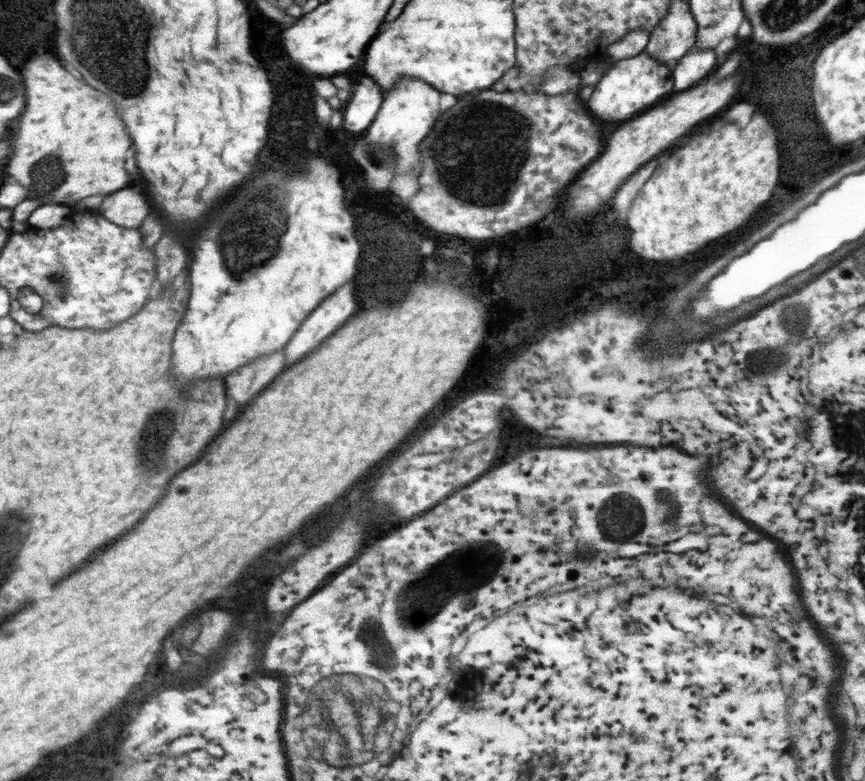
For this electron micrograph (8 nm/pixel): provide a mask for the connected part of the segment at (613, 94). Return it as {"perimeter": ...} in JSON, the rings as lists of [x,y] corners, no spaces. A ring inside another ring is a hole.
{"perimeter":[[[642,51],[632,58],[614,61],[607,65],[607,70],[602,74],[600,82],[596,84],[592,95],[587,100],[587,105],[594,114],[598,114],[600,120],[608,124],[616,124],[616,122],[632,120],[640,112],[644,113],[652,106],[658,105],[658,102],[674,92],[673,84],[673,71],[670,70],[670,66],[650,58],[650,54]]]}

